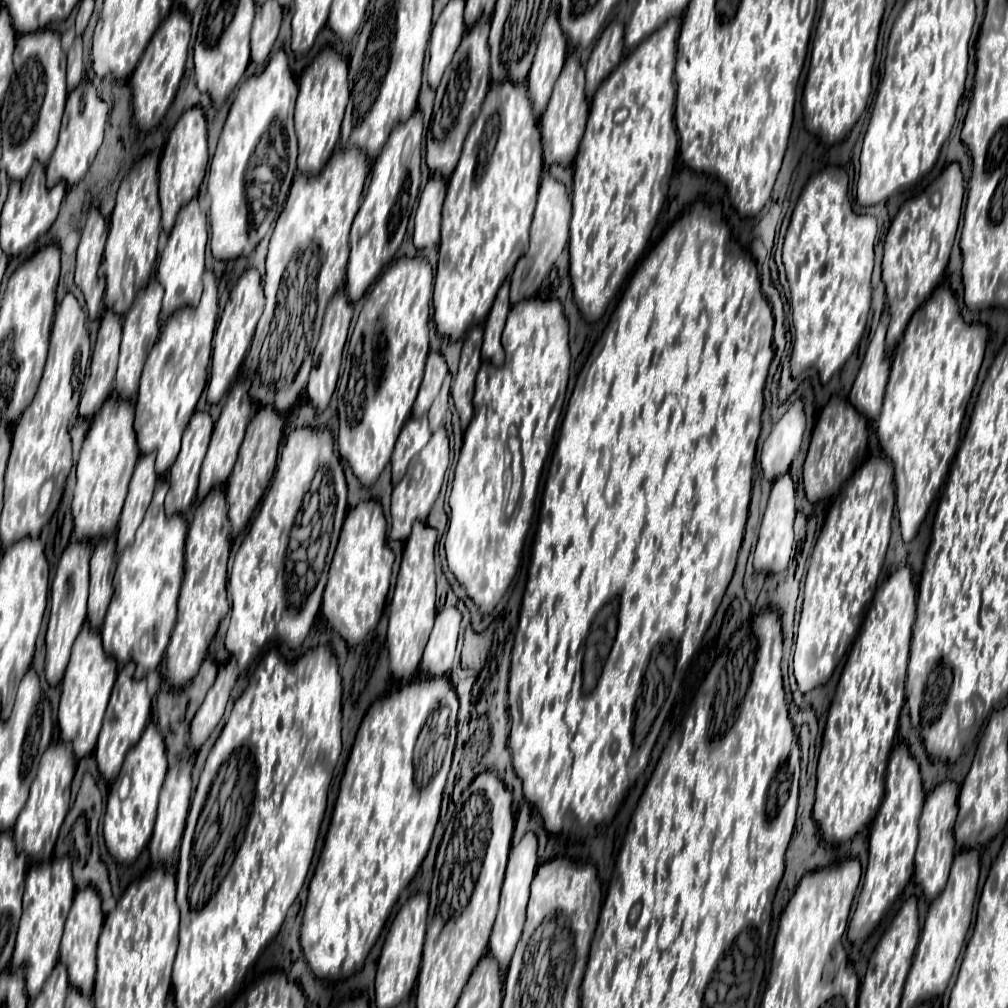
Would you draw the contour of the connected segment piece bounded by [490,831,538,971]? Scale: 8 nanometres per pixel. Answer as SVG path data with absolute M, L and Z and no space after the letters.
M528 831L522 837L522 841L510 849L506 877L504 877L502 895L500 895L500 907L498 907L498 915L496 915L492 937L490 937L490 953L498 959L502 971L506 971L506 967L510 963L510 957L514 953L514 947L516 947L516 943L520 939L520 933L522 933L522 927L524 927L524 921L526 921L526 903L528 903L530 883L532 883L532 877L534 877L536 867L538 867L536 849L538 849L536 835L532 831Z

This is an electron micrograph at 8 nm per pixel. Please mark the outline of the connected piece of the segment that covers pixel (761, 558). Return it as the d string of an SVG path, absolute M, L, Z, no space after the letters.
M788 473L776 477L776 481L772 483L772 491L768 497L768 505L762 517L762 525L760 525L760 535L758 535L758 543L756 543L756 551L754 551L754 567L762 573L778 573L784 571L788 567L788 561L792 557L792 549L794 549L794 531L792 531L792 523L794 523L794 515L796 515L796 505L794 505L794 485Z

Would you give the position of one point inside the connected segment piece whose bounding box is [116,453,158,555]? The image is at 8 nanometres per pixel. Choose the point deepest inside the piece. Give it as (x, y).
(142, 483)

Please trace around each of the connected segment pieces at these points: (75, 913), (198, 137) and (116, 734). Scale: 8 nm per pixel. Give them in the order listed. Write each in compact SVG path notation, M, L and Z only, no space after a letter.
M86 887L74 895L72 909L66 917L64 923L64 935L62 935L62 945L60 945L60 961L68 969L70 985L80 989L84 995L92 995L94 989L94 973L96 973L96 941L102 929L104 913L100 909L100 897L94 891L94 887Z
M200 105L186 109L176 121L170 137L164 145L164 153L160 159L160 205L162 205L162 229L166 233L172 231L176 215L182 205L186 205L192 197L198 195L198 187L204 179L208 165L208 143L206 143L206 117Z
M124 665L120 669L120 673L116 677L116 685L112 689L110 705L106 709L106 715L104 715L102 731L100 731L100 737L98 737L98 743L96 743L96 751L94 751L96 761L98 761L98 769L108 781L116 779L116 775L122 767L126 751L132 745L136 745L136 741L140 739L144 727L150 721L152 699L146 691L146 681L144 679L134 679L134 671L136 671L136 665Z

